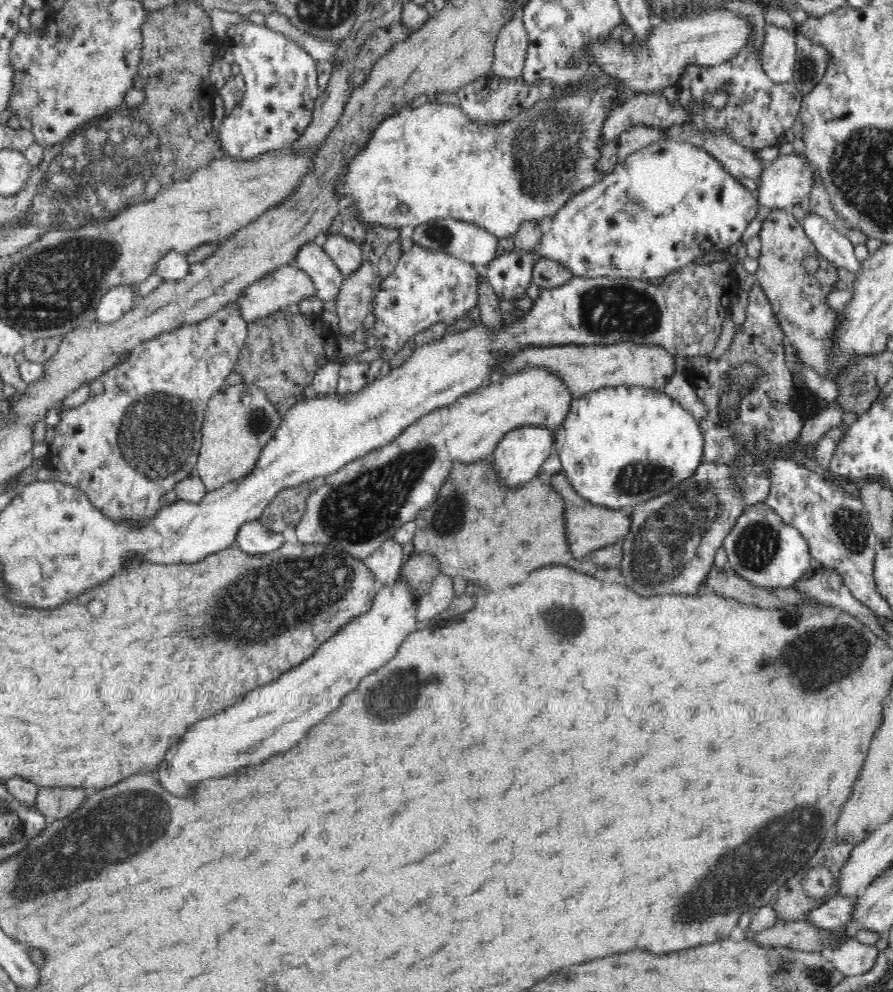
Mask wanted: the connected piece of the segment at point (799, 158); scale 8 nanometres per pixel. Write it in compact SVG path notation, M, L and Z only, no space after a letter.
M782 154L768 163L756 180L757 197L761 206L787 210L807 201L819 179L812 161L808 162L802 154Z

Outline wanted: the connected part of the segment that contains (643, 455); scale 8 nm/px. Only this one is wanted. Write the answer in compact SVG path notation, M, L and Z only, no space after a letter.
M622 385L610 387L607 389L596 390L595 393L586 394L586 396L573 399L568 414L555 430L556 434L556 453L562 464L562 474L566 475L574 489L590 502L610 507L614 509L632 508L639 502L656 498L661 494L677 488L682 482L688 481L690 477L696 474L696 470L703 464L704 459L704 433L700 428L700 422L697 421L692 414L680 405L675 398L668 396L668 393L660 389L653 389L643 386Z

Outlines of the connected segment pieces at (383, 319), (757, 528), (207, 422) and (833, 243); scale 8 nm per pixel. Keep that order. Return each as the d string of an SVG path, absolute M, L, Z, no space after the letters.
M413 246L398 259L395 272L381 282L373 294L372 314L376 317L374 333L391 354L402 349L414 334L427 330L438 321L457 321L477 306L479 268L446 253L432 253Z
M766 502L746 505L723 538L722 546L732 568L758 587L788 588L811 568L811 554L803 534L784 522Z
M242 383L226 386L210 397L201 426L201 445L196 465L198 477L208 491L219 490L255 469L260 452L281 423L266 393L256 385Z
M811 213L801 221L806 235L814 242L817 253L829 262L835 262L839 268L848 272L861 272L863 263L854 255L854 246L842 232L834 229L834 226L823 217Z

